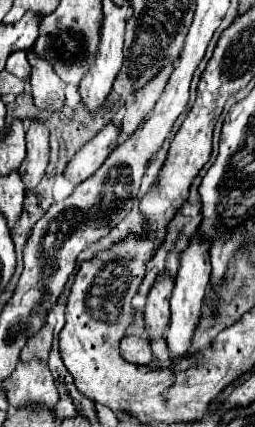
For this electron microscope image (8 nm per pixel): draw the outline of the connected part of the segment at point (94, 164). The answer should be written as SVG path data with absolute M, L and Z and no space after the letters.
M113 120L105 124L99 130L99 134L93 140L89 140L67 164L65 178L77 186L79 182L83 182L83 178L95 174L95 170L99 170L99 166L105 162L107 154L111 154L111 150L115 150L115 146L119 144L119 134L121 134L119 124L115 124Z

